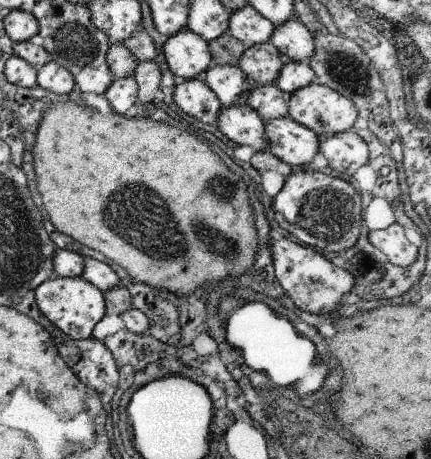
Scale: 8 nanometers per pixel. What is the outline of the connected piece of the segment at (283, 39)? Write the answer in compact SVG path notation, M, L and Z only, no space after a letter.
M289 19L283 25L275 27L273 35L269 37L269 43L279 49L285 61L301 63L301 61L307 61L315 51L315 43L307 27L297 19Z

